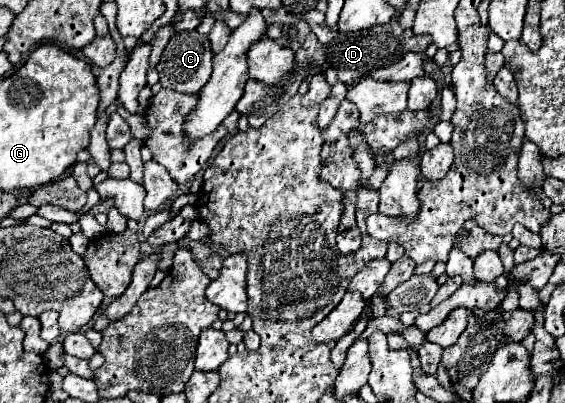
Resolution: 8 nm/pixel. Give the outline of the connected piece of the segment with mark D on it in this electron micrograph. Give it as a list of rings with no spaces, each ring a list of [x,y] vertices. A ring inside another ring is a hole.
[[[393,18],[389,20],[389,24],[373,26],[361,32],[353,32],[353,34],[343,32],[333,42],[325,44],[325,50],[329,56],[329,66],[337,70],[337,78],[345,86],[353,86],[353,82],[359,82],[361,76],[367,76],[377,68],[397,64],[397,60],[401,60],[407,52],[425,52],[429,44],[431,44],[429,36],[417,36],[411,30],[403,30],[399,22]]]

